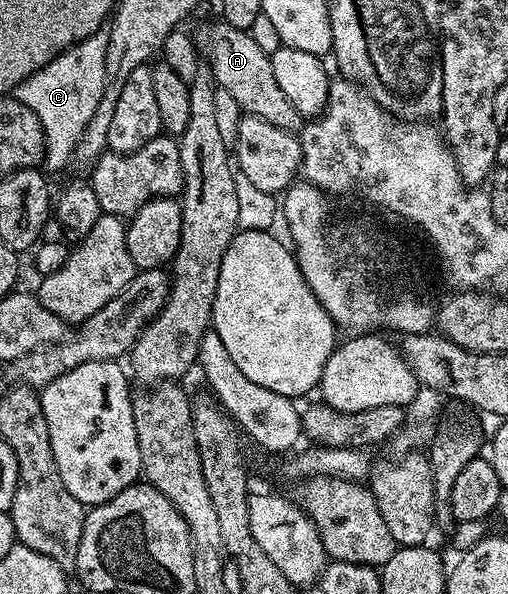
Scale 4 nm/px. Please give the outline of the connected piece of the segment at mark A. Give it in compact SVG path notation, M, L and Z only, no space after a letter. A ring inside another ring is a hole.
M224 22L207 24L195 32L196 45L209 59L212 77L216 85L232 93L242 113L261 116L282 130L298 131L303 119L293 104L287 99L285 92L277 85L274 79L272 60L269 54L258 47L248 31L233 28Z

